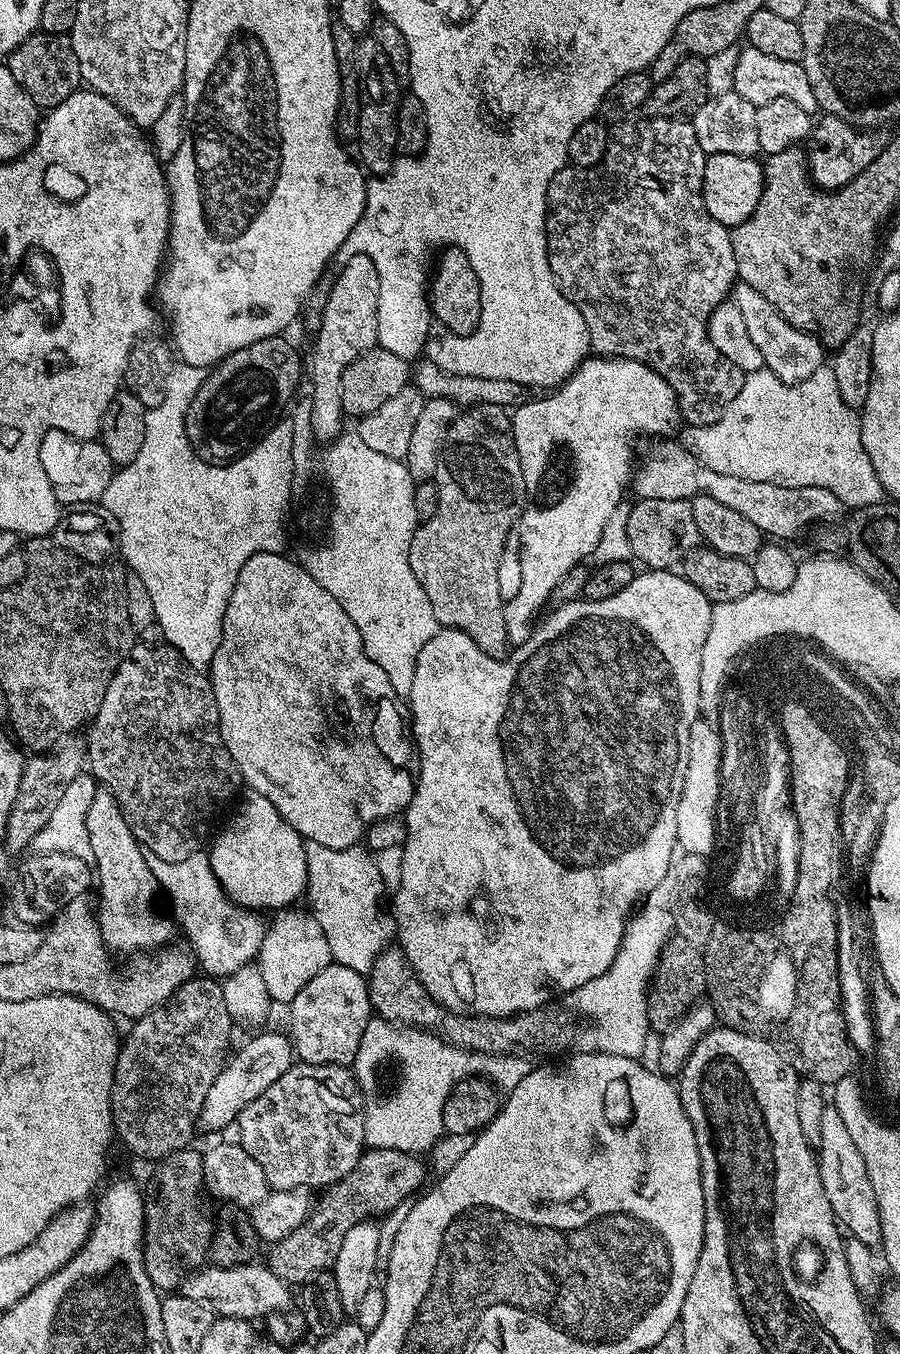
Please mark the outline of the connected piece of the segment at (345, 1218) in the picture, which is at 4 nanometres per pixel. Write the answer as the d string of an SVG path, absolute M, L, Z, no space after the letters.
M368 1148L354 1170L350 1170L346 1178L331 1185L321 1195L325 1196L321 1198L320 1205L317 1208L315 1205L309 1211L302 1226L298 1226L294 1234L286 1234L286 1238L267 1249L268 1267L290 1286L303 1285L312 1280L314 1274L327 1273L338 1258L338 1250L342 1250L342 1240L352 1226L369 1218L380 1218L376 1216L383 1212L394 1211L403 1200L411 1201L425 1187L424 1164L420 1160L423 1159L411 1152Z

